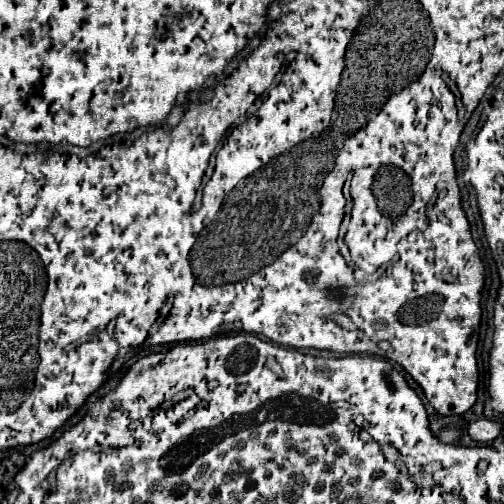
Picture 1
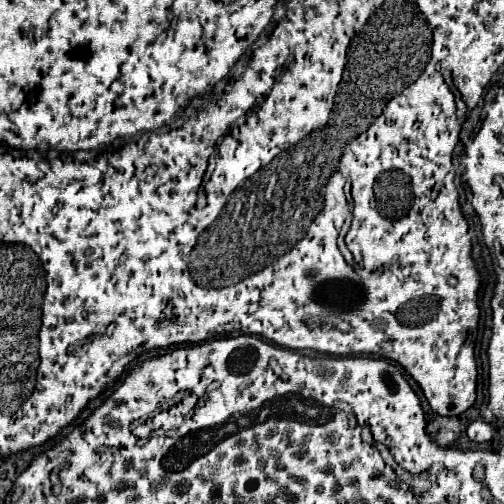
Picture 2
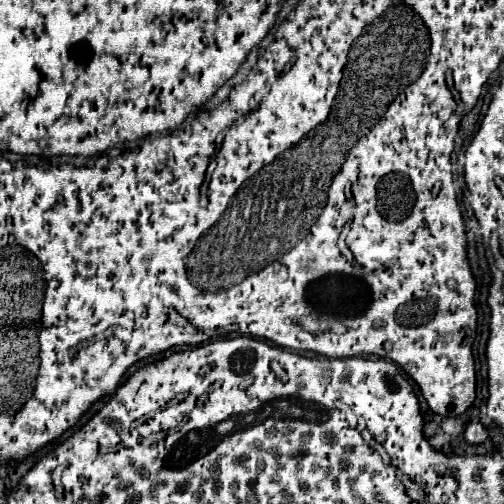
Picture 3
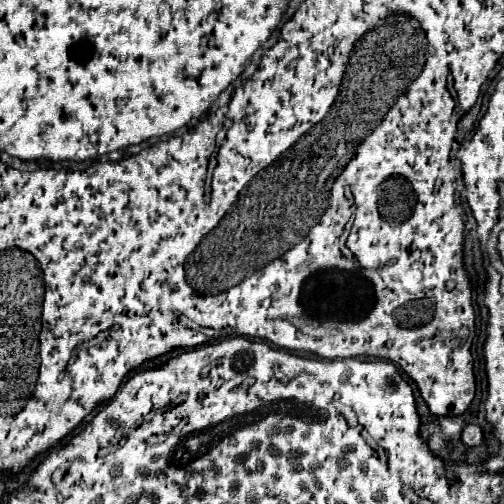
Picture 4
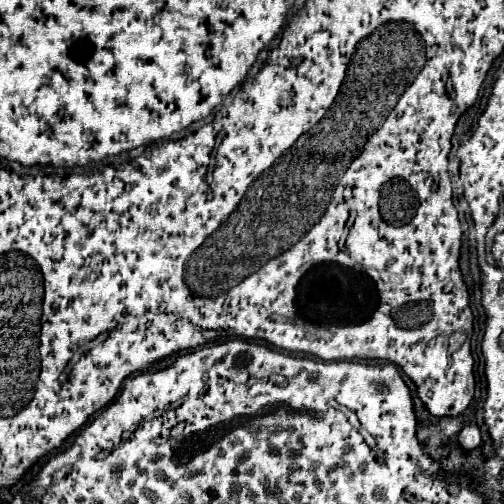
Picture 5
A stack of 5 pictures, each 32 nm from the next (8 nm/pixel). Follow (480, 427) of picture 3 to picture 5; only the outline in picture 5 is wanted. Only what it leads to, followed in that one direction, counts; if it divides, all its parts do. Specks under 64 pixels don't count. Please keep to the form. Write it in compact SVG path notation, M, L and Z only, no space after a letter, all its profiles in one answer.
M476 424L464 426L464 428L460 430L460 434L458 434L458 442L460 442L460 446L462 446L464 450L472 450L472 448L480 446L480 444L482 444L480 428L478 428Z

